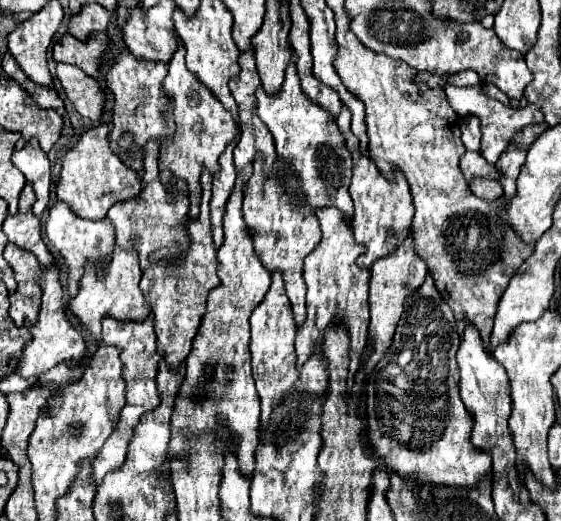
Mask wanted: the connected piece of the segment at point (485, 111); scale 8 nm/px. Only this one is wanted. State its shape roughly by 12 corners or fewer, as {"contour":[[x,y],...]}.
{"contour":[[482,84],[446,86],[456,112],[480,120],[480,154],[496,164],[526,124],[544,122],[536,106],[510,108]]}

